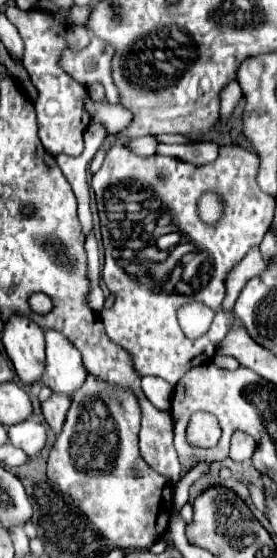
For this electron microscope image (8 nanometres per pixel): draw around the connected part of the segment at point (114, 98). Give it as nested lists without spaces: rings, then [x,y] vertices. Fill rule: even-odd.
[[[93,37],[93,43],[89,43],[85,49],[65,51],[61,59],[61,67],[69,71],[69,75],[75,77],[85,87],[89,87],[95,81],[101,81],[105,87],[107,101],[119,103],[119,89],[115,87],[113,75],[111,75],[113,55],[115,55],[115,49],[107,41]]]

